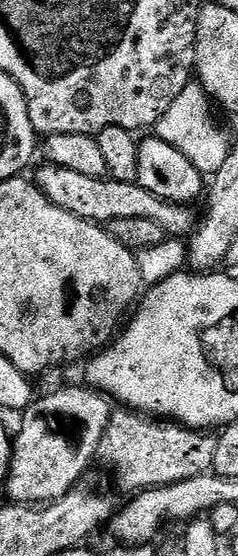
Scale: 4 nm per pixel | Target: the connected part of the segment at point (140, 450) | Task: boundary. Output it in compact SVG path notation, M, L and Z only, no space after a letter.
M117 408L99 444L97 458L113 473L118 488L133 496L143 490L179 484L210 473L215 464L216 447L217 439L212 433L190 430L172 420L158 420L128 408Z

